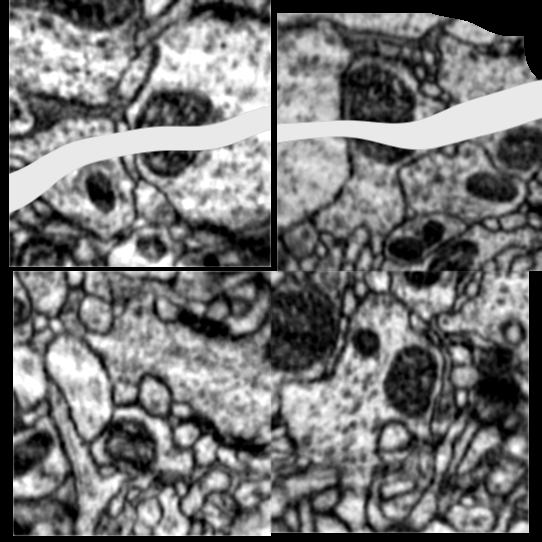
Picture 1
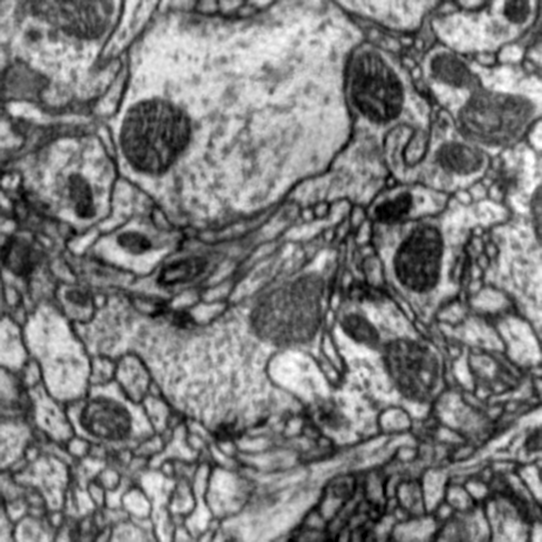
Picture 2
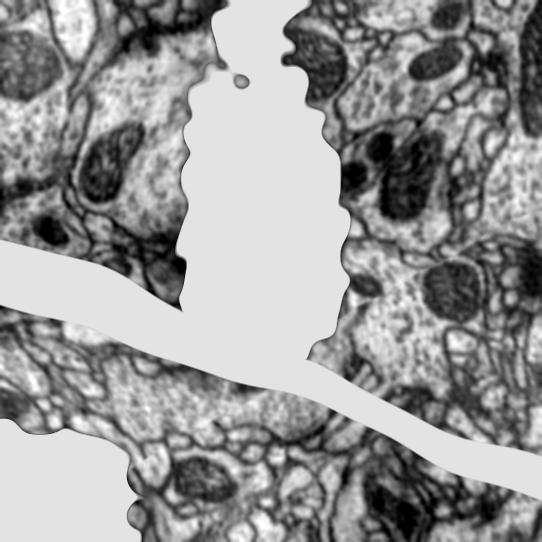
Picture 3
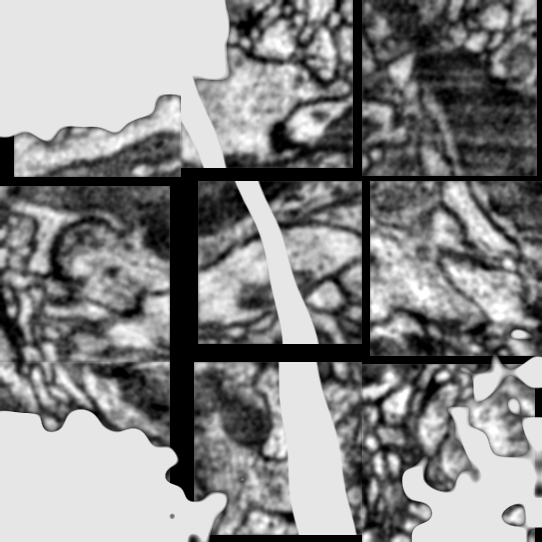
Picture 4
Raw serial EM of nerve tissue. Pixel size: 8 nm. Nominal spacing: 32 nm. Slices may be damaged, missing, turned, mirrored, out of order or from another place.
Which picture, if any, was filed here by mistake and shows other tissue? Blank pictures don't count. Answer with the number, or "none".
4

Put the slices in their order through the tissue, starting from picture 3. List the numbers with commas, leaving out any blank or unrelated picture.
3, 1, 2

